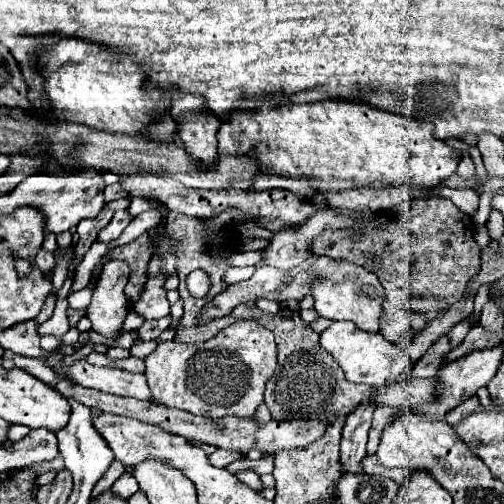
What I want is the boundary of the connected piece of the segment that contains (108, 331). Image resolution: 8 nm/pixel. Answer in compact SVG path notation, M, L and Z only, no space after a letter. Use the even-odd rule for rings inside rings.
M110 260L102 266L92 302L86 310L86 316L92 322L92 330L100 336L116 338L118 330L122 328L124 316L128 314L124 308L128 306L124 296L128 274L130 268L122 260Z

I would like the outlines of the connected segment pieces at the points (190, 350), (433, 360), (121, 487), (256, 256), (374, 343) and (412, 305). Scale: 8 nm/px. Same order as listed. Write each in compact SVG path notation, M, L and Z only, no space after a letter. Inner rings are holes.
M238 320L230 328L220 330L214 338L202 344L182 346L176 342L160 342L158 348L150 356L146 356L144 362L146 362L148 386L152 390L152 400L156 404L168 408L180 408L196 416L250 418L254 416L256 408L262 404L264 386L272 376L272 372L276 370L276 344L274 344L274 334L256 320Z
M444 334L444 336L440 336L440 340L436 340L426 352L424 352L424 356L412 366L412 370L410 370L410 376L414 378L432 378L432 376L436 376L436 372L438 372L438 366L440 366L440 362L442 362L442 358L444 358L444 354L450 350L450 344L448 344L448 336Z
M122 474L116 482L114 482L114 492L116 494L120 494L122 498L130 498L136 490L138 490L138 482L134 480L134 476L130 476L130 474Z
M262 250L260 252L238 252L226 258L228 266L258 266L262 262Z
M332 322L322 334L320 334L320 346L328 350L338 364L342 366L346 380L356 384L368 384L368 386L386 386L398 380L398 376L410 368L410 358L396 346L384 340L382 334L362 332L352 322Z
M410 298L408 300L408 310L410 312L420 312L424 318L432 320L436 316L440 316L442 312L448 310L446 304L438 304L434 300L418 300L418 298Z

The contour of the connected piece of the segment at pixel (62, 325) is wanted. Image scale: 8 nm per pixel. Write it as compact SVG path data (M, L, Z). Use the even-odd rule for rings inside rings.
M67 298L56 301L55 309L50 320L48 319L39 325L38 333L40 336L49 334L59 337L70 329L66 313L68 306Z

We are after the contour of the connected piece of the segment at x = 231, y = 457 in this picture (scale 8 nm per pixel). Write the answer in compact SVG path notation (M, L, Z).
M216 450L214 454L210 454L210 464L218 466L218 468L226 468L230 462L234 462L236 458L240 458L240 452L228 452L228 450Z

